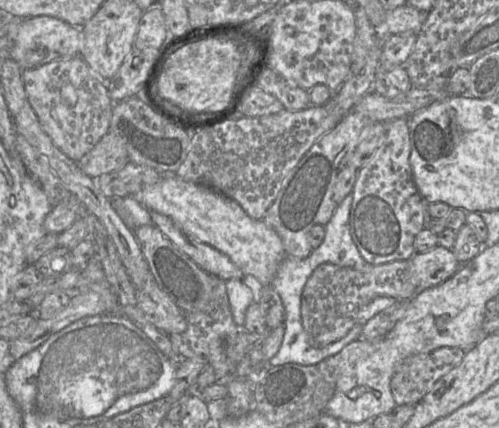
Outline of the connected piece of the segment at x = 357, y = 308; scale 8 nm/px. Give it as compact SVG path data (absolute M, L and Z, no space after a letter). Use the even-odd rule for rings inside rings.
M409 260L366 264L362 269L320 264L308 278L301 294L301 319L308 342L313 348L320 349L343 338L355 325L358 313L377 297L408 301L416 294Z

